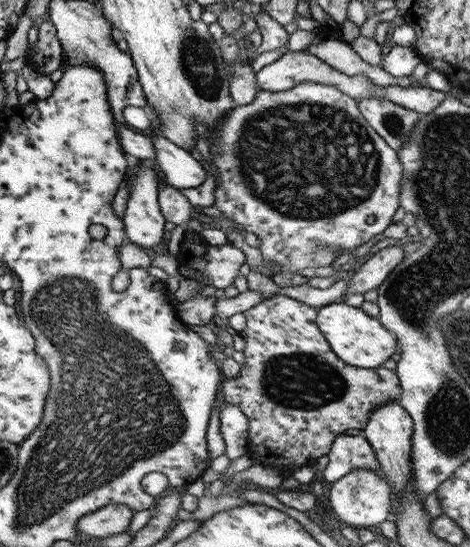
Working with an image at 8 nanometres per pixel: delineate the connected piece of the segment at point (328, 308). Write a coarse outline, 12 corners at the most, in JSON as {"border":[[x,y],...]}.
{"border":[[342,302],[317,308],[316,325],[349,366],[381,367],[396,338]]}

